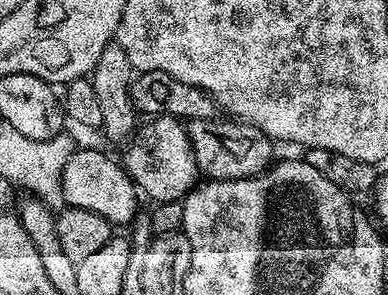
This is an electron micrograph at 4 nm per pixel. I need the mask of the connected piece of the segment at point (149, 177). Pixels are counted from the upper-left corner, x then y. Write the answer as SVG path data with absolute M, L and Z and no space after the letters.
M159 115L146 121L131 134L126 147L124 166L134 186L154 203L177 203L194 190L200 179L196 157L186 136L183 120Z

